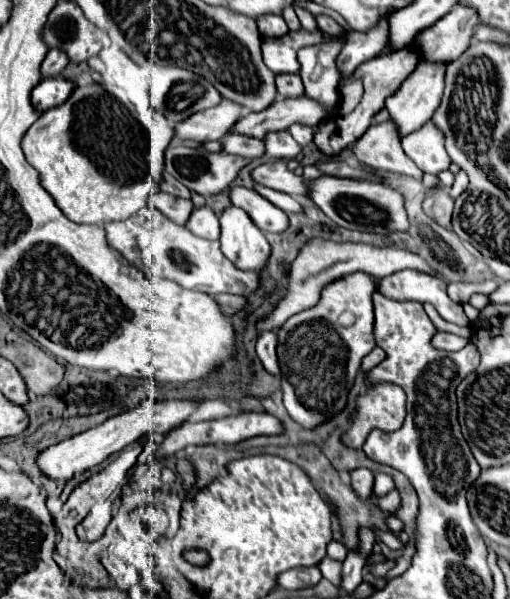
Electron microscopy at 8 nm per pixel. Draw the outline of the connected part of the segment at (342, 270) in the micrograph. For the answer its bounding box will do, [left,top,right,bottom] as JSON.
[256,237,440,333]

